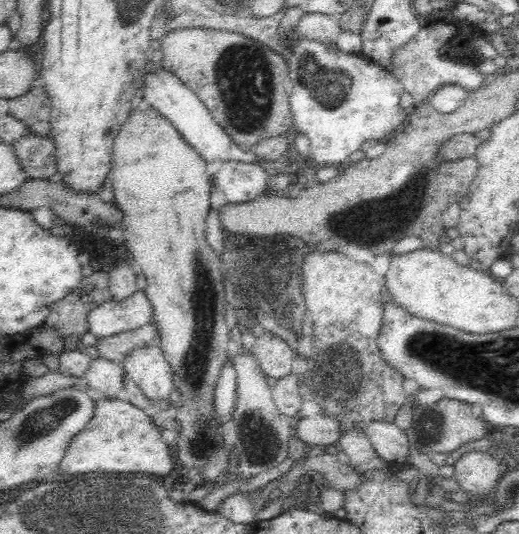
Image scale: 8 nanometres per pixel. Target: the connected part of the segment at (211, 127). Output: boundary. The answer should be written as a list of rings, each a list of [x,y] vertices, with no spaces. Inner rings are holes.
[[[152,64],[147,67],[145,75],[143,75],[143,99],[146,99],[150,105],[157,110],[162,117],[169,119],[185,142],[201,156],[206,162],[211,161],[259,161],[253,150],[248,152],[242,151],[230,138],[227,133],[219,126],[213,117],[209,115],[209,111],[205,109],[205,105],[181,80],[173,75],[170,71],[160,68],[155,72],[151,72]]]

